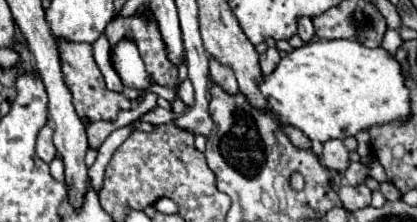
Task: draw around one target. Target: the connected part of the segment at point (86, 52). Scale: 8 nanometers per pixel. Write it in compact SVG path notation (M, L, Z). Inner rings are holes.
M60 41L60 63L62 63L62 73L64 73L64 81L72 93L72 103L74 109L78 113L80 119L86 119L88 123L94 121L116 121L118 111L122 109L130 109L132 103L128 97L124 97L122 93L114 93L106 87L104 77L92 57L92 45L88 43L68 43L68 41Z

